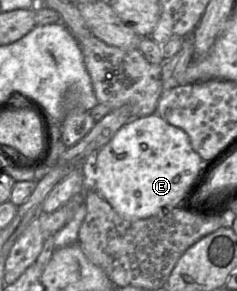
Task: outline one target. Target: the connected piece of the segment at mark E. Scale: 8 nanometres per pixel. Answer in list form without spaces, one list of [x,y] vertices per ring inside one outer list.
[[[153,113],[124,124],[113,138],[97,151],[92,158],[92,167],[86,170],[85,190],[95,189],[118,214],[127,219],[144,219],[180,207],[203,163],[203,159],[193,149],[187,133]]]

